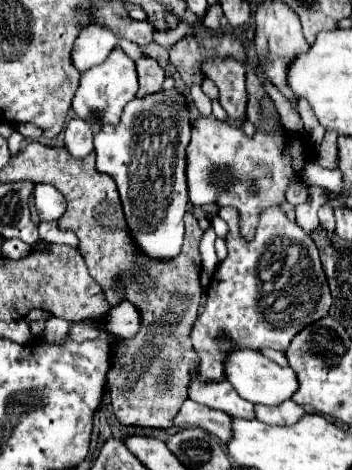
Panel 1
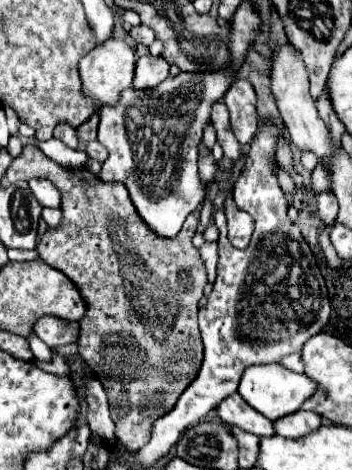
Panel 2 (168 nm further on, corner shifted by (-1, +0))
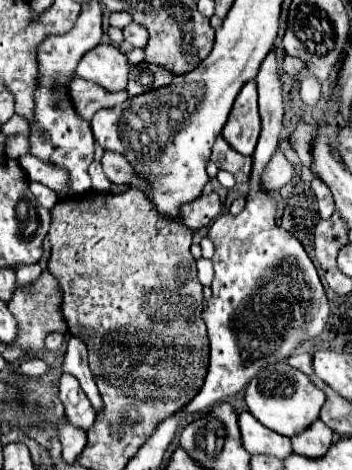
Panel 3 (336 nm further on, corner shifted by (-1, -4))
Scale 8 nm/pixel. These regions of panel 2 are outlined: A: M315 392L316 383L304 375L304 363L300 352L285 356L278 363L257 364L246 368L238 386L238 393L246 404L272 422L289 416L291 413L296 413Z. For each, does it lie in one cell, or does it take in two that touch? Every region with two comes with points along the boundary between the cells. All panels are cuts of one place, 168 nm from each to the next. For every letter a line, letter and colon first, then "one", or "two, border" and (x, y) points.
A: two, border (279, 363), (292, 370), (303, 372)

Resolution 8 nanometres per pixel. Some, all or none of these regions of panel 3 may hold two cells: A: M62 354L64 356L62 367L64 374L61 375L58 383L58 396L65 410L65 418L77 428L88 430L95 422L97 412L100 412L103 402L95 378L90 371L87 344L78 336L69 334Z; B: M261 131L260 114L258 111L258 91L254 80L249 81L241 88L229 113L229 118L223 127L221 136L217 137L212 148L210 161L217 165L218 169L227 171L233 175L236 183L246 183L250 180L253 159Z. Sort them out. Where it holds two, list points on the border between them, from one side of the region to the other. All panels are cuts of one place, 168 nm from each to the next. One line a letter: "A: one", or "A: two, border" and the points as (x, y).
A: two, border (64, 374), (69, 373), (78, 381), (84, 395), (96, 412)
B: two, border (221, 135), (236, 150), (251, 156)

